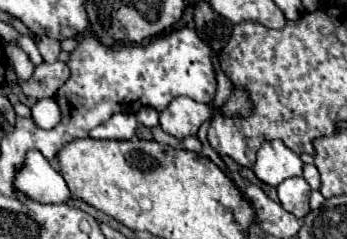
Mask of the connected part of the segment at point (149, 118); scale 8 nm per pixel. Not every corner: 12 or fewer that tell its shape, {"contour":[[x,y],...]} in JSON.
{"contour":[[150,106],[136,114],[146,128],[158,126],[158,112]]}

